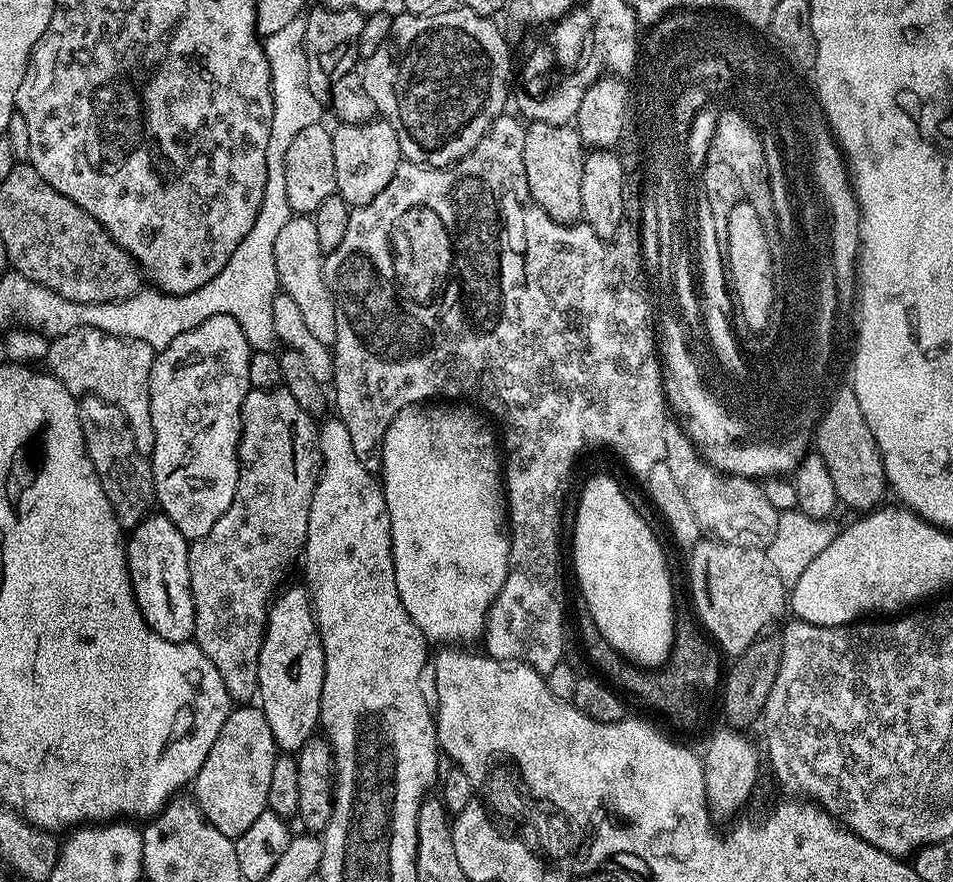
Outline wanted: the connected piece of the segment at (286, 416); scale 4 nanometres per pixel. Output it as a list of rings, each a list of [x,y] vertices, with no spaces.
[[[252,388],[246,394],[240,411],[240,477],[238,478],[238,490],[234,490],[234,502],[230,502],[230,510],[214,522],[210,534],[206,534],[200,540],[193,540],[188,545],[188,569],[190,570],[190,590],[194,598],[194,630],[196,635],[194,643],[204,651],[206,658],[214,662],[218,674],[222,674],[222,682],[226,682],[226,690],[234,702],[252,702],[258,696],[258,654],[262,650],[264,631],[268,625],[268,610],[270,601],[277,595],[278,589],[285,583],[284,571],[292,563],[301,559],[304,551],[304,543],[308,537],[310,526],[310,506],[314,498],[316,483],[320,477],[320,434],[317,421],[294,399],[288,389],[278,388]]]

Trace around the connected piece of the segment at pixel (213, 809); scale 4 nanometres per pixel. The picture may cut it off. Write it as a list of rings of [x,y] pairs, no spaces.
[[[258,706],[233,707],[194,781],[195,802],[214,830],[222,830],[222,834],[233,838],[241,836],[250,830],[258,814],[268,811],[270,778],[277,755],[274,734],[270,734],[264,711]]]

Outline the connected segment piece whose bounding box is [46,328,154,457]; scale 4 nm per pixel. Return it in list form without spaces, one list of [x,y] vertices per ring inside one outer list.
[[[69,328],[66,334],[55,337],[49,343],[46,368],[62,382],[62,386],[66,386],[66,390],[70,390],[77,397],[97,396],[118,406],[118,410],[126,414],[126,422],[134,434],[138,450],[142,455],[151,457],[154,450],[154,422],[150,418],[150,370],[153,359],[154,350],[141,340],[127,340],[102,328]]]

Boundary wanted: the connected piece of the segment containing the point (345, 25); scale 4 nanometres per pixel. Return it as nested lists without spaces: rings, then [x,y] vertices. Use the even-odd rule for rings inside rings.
[[[317,6],[309,7],[306,12],[306,38],[304,49],[306,50],[306,66],[308,67],[308,81],[310,82],[310,94],[314,98],[324,102],[331,97],[334,82],[342,78],[342,74],[350,71],[351,60],[354,60],[354,49],[358,38],[362,34],[365,13],[353,8],[326,8]]]

